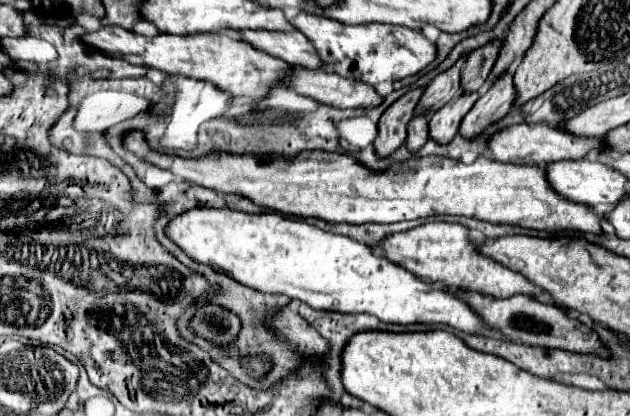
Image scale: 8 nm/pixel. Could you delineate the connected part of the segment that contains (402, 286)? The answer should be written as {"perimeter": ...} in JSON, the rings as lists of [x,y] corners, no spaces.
{"perimeter":[[[193,208],[169,222],[167,234],[175,244],[179,244],[187,256],[197,262],[209,264],[211,268],[231,276],[233,280],[251,286],[267,294],[285,294],[309,304],[315,310],[333,310],[341,314],[373,314],[381,322],[391,324],[447,324],[465,334],[485,334],[489,328],[471,310],[471,306],[445,290],[445,286],[435,286],[423,282],[413,272],[395,266],[385,256],[379,256],[369,246],[341,234],[333,234],[311,226],[303,220],[289,218],[279,212],[247,214],[231,208]]]}

